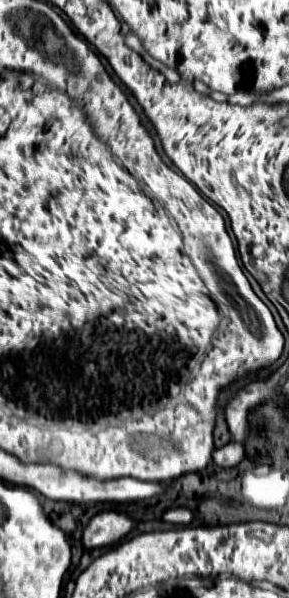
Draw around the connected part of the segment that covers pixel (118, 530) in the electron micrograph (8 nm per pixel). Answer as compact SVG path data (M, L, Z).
M101 512L89 520L89 524L83 530L83 546L87 550L91 548L101 548L115 544L119 538L129 534L133 528L133 520L127 518L125 514L117 512Z

